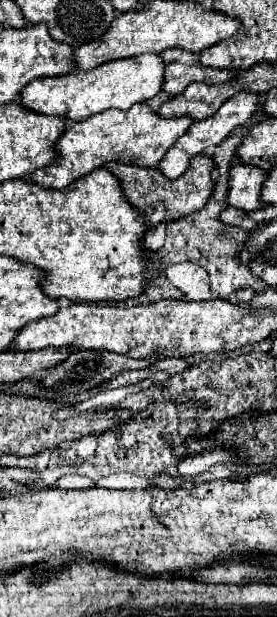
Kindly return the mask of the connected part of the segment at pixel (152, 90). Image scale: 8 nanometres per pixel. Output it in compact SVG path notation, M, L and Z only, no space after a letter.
M137 55L131 59L117 59L103 63L91 71L73 71L63 77L43 77L35 79L21 93L21 103L43 115L61 115L73 121L83 121L105 109L131 109L135 103L153 99L163 85L165 63L161 55Z

